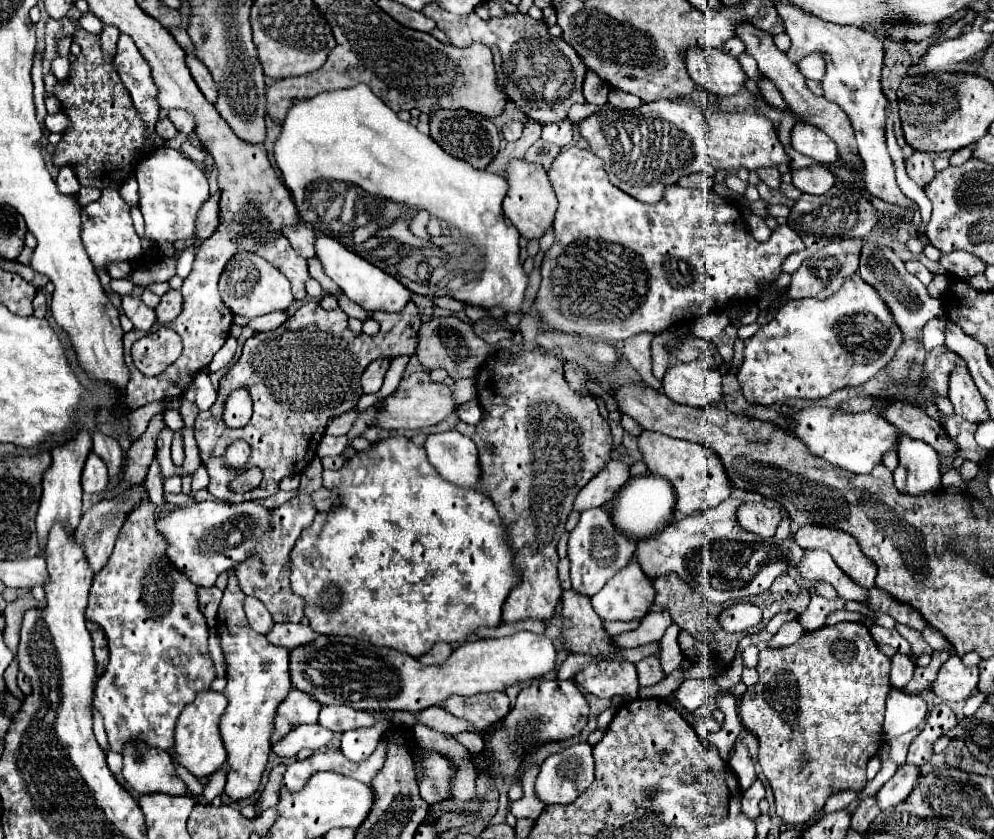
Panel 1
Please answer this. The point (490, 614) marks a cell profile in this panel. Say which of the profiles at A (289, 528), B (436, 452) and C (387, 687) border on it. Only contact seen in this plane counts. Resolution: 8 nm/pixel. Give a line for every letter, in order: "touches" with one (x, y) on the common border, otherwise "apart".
A: touches (290, 565)
B: touches (442, 476)
C: touches (372, 643)

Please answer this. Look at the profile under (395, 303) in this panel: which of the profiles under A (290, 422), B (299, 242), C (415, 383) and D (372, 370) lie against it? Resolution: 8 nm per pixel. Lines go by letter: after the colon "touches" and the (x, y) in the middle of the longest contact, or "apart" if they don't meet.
A: touches (393, 312)
B: touches (314, 245)
C: apart
D: apart

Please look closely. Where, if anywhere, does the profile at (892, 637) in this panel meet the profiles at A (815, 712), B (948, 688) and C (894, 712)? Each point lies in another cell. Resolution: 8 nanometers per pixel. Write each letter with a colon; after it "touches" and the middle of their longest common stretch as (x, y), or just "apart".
A: touches (872, 637)
B: apart
C: apart

